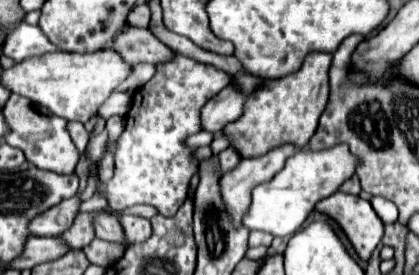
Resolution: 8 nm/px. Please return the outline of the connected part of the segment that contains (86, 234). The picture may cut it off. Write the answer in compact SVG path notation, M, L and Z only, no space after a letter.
M80 212L72 224L72 228L68 232L64 232L60 238L64 242L68 242L68 246L72 250L80 250L86 244L90 244L94 240L94 218L100 212Z

